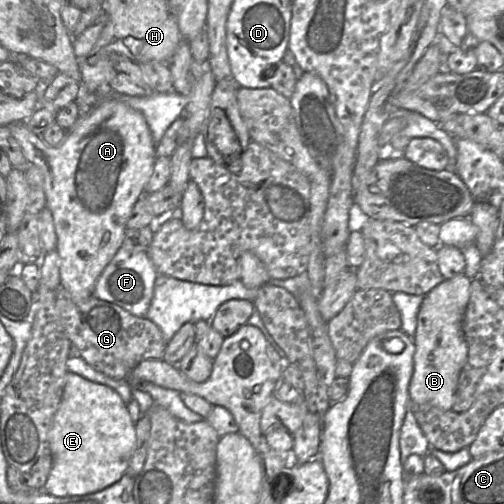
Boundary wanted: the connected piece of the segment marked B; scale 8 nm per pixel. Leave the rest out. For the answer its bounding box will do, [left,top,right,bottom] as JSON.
[409,273,471,410]

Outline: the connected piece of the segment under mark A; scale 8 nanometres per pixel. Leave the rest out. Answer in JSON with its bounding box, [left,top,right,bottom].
[7,96,157,302]

